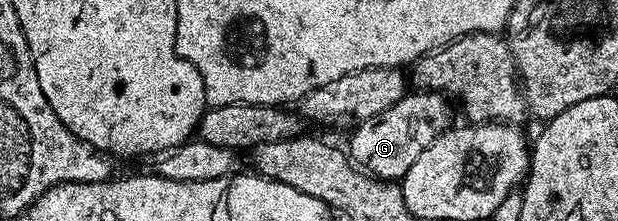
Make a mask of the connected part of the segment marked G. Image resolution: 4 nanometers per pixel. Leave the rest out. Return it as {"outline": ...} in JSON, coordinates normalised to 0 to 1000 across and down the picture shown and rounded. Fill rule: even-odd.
{"outline":[[[699,407],[660,416],[634,489],[578,557],[571,575],[573,611],[566,624],[563,692],[568,733],[608,805],[649,814],[673,742],[680,688],[699,652],[720,588],[730,584],[730,448],[718,425],[704,425]]]}

